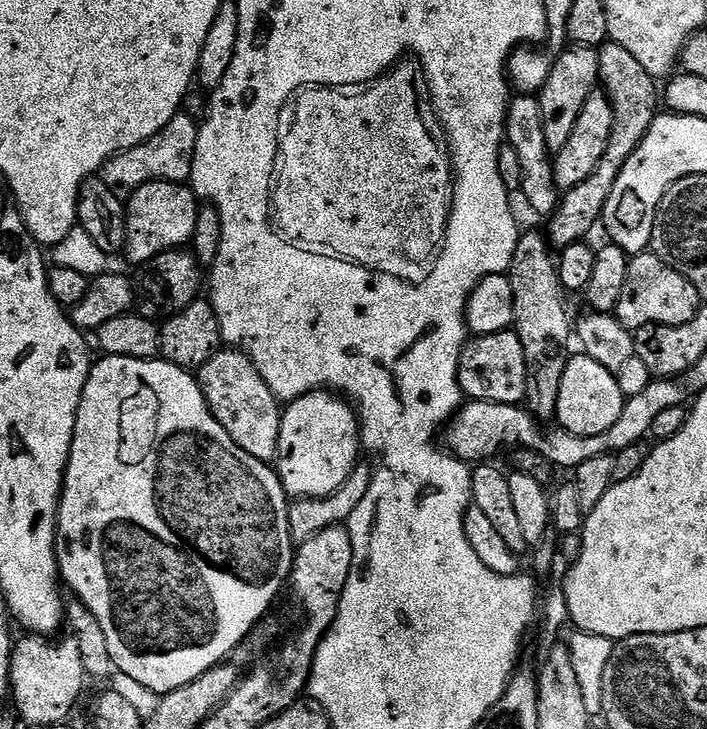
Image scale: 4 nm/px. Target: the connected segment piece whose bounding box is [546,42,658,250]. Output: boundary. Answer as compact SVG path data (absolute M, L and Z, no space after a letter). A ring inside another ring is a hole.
M608 42L599 49L600 78L603 91L608 94L608 101L614 110L614 130L610 134L610 142L606 146L606 154L602 154L602 162L598 162L598 170L586 182L567 189L559 197L559 207L551 214L546 235L551 247L556 250L569 248L571 244L579 244L592 227L601 223L604 207L610 198L610 190L614 190L614 182L626 166L626 158L638 150L646 130L652 119L658 114L658 84L653 76L642 70L634 54L630 50L622 50L622 46ZM657 104L657 108L656 108Z

